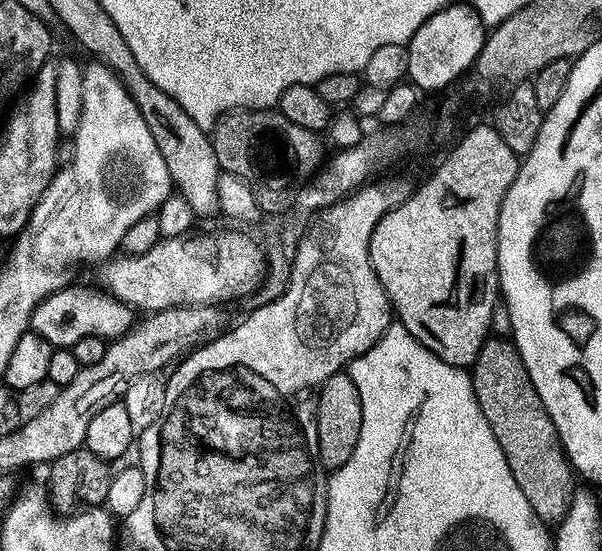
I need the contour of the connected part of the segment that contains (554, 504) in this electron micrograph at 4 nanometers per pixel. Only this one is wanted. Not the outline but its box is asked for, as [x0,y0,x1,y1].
[469,337,576,525]

